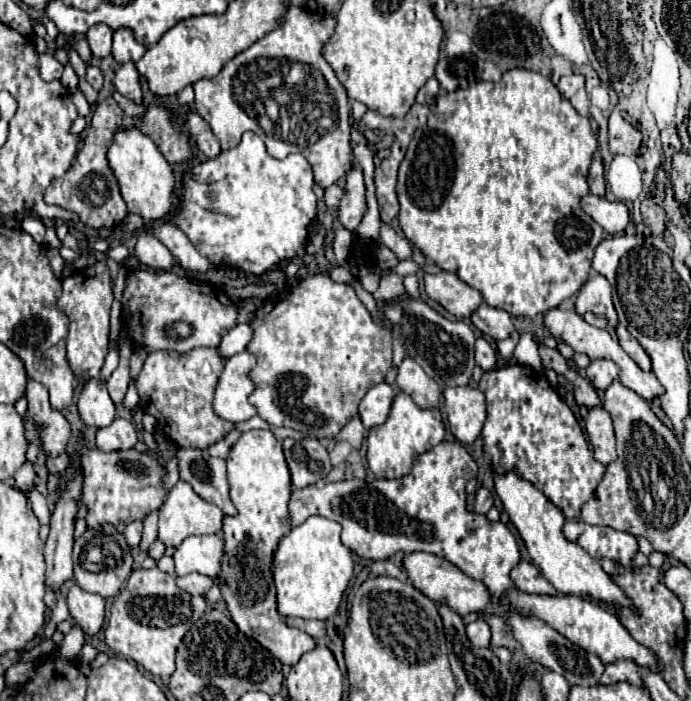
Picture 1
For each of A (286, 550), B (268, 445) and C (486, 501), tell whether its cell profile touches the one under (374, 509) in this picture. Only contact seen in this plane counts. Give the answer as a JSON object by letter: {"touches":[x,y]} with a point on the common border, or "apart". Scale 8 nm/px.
{"A":{"touches":[340,532]},"B":{"touches":[289,509]},"C":{"touches":[477,513]}}

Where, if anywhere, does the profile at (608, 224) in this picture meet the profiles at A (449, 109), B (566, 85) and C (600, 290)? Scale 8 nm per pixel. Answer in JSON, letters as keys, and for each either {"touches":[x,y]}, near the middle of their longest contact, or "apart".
{"A":{"touches":[589,214]},"B":"apart","C":"apart"}

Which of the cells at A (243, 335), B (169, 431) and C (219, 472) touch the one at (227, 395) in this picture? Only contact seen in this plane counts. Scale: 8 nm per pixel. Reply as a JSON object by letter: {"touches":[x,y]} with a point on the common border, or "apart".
{"A":{"touches":[237,353]},"B":{"touches":[214,394]},"C":"apart"}

